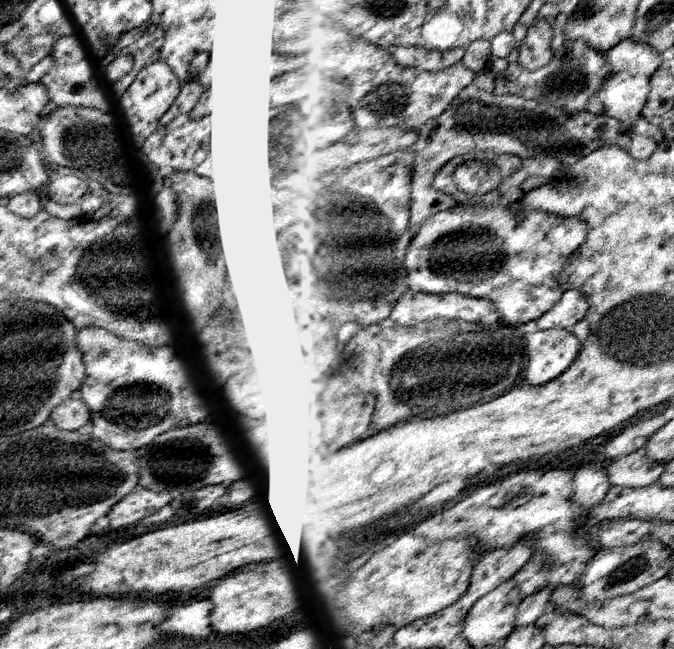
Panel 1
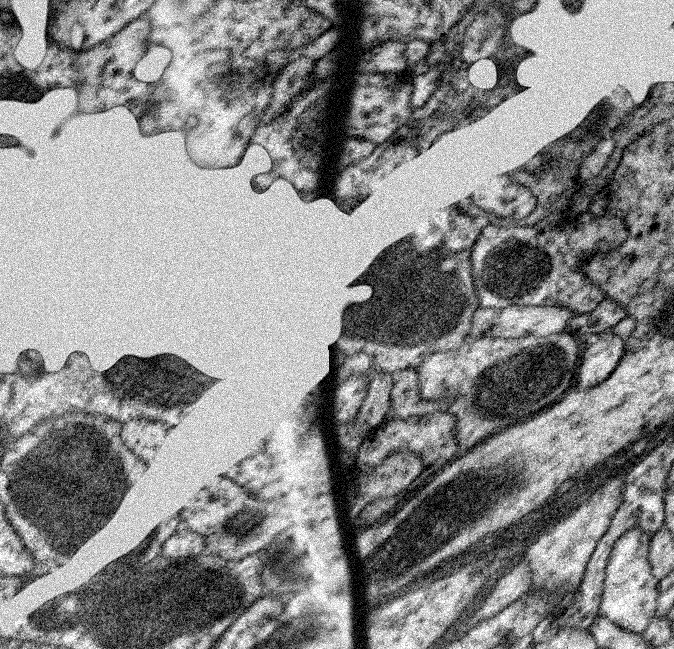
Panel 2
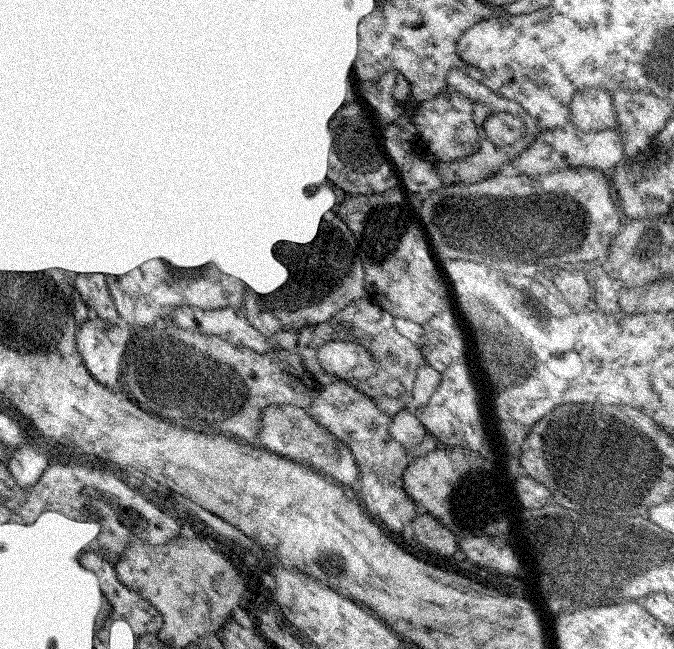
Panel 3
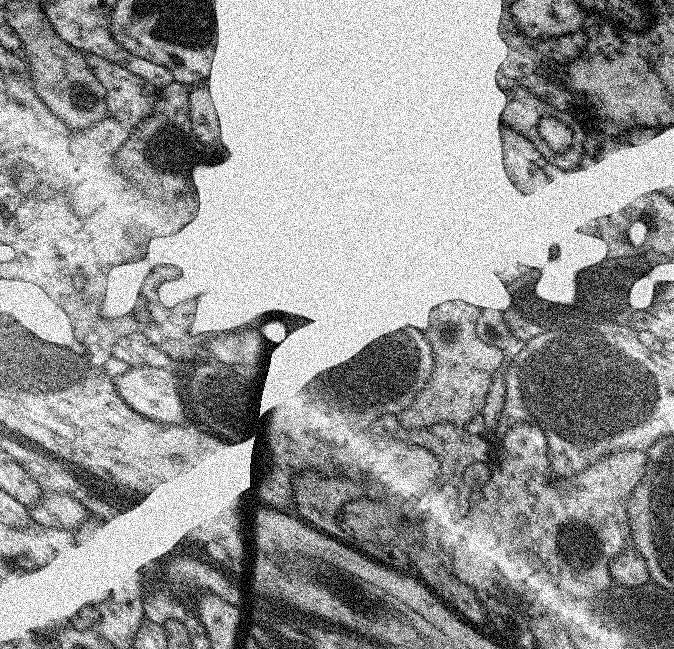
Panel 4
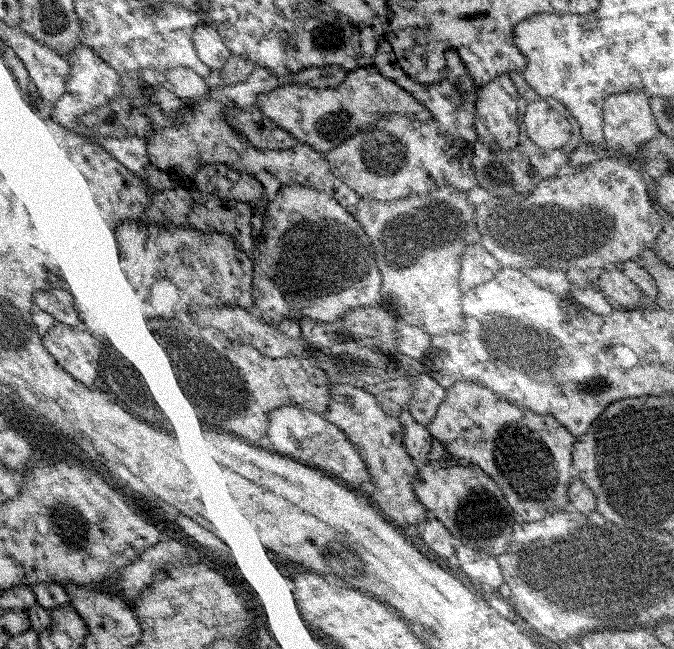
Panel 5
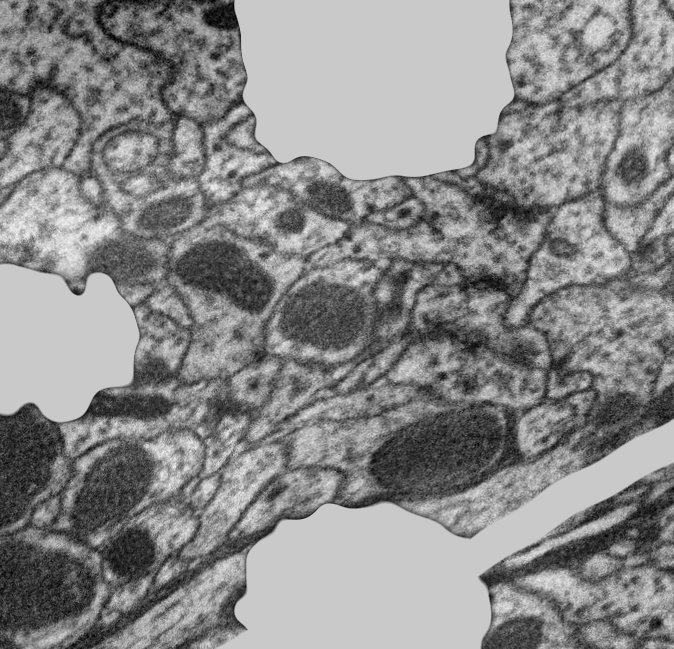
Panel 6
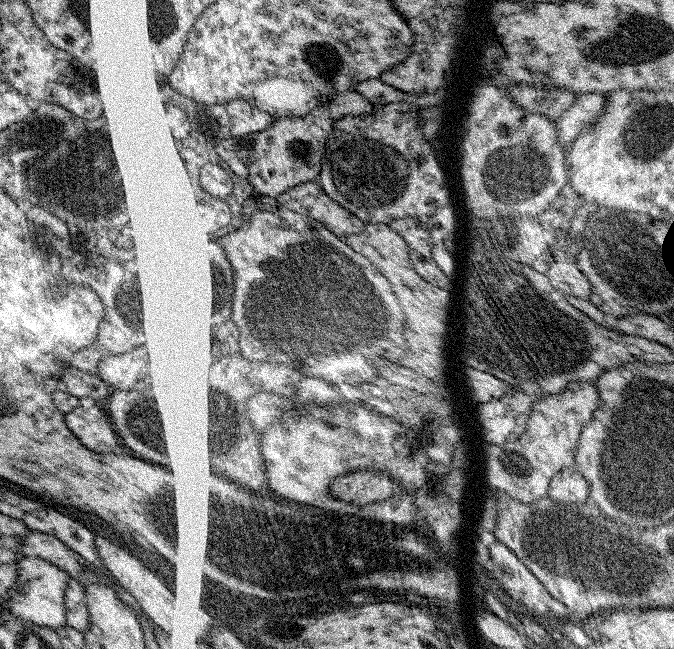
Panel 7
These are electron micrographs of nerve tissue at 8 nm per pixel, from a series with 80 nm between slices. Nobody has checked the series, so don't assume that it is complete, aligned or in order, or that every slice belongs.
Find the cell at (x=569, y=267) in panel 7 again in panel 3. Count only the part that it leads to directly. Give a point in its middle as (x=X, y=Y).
(x=575, y=287)

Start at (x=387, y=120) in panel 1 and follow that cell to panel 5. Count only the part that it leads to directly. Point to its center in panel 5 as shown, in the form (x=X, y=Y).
(x=324, y=119)

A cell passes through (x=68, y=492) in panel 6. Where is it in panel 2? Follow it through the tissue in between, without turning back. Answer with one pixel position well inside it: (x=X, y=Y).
(x=310, y=463)

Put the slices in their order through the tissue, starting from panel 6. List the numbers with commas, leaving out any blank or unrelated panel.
6, 5, 3, 1, 4, 2, 7

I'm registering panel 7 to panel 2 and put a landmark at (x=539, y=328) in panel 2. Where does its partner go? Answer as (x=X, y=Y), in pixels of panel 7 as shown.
(x=142, y=376)

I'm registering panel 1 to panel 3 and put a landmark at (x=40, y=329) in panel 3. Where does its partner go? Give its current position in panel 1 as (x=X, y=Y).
(x=623, y=346)

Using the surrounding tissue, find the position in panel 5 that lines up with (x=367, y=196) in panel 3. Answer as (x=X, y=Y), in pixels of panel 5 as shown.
(x=385, y=202)

